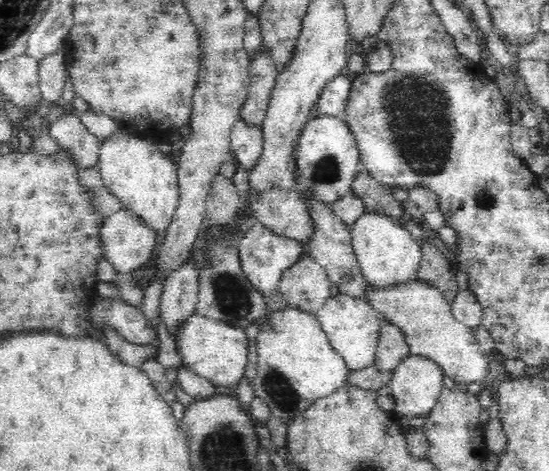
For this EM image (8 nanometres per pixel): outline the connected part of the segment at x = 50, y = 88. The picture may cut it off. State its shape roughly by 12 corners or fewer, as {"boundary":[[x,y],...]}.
{"boundary":[[63,48],[37,59],[40,100],[61,97],[68,62]]}

